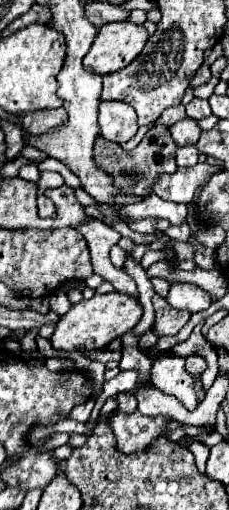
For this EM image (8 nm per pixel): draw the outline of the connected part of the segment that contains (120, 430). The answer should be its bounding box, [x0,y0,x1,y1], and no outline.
[110,411,168,453]

